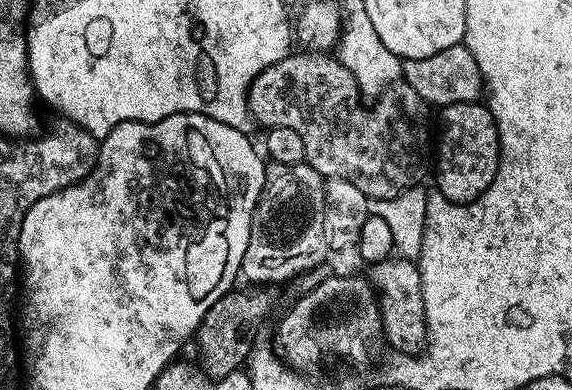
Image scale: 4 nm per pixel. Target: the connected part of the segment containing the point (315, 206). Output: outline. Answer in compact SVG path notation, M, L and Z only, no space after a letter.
M270 162L265 168L263 189L253 210L251 237L247 241L247 253L243 253L240 278L253 285L273 285L284 279L291 279L303 271L317 267L328 255L331 248L323 229L323 209L325 208L325 179L307 162L299 165L279 165Z

